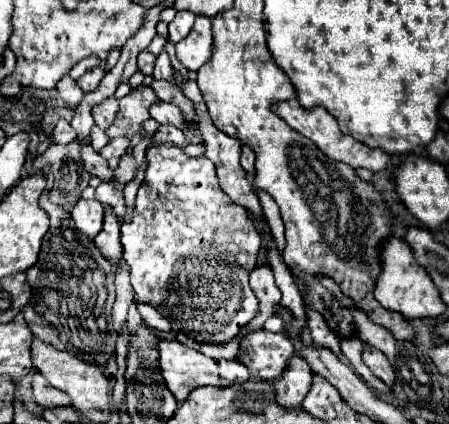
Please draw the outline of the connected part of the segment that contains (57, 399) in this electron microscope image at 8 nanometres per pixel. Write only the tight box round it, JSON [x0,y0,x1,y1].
[32,373,72,407]

